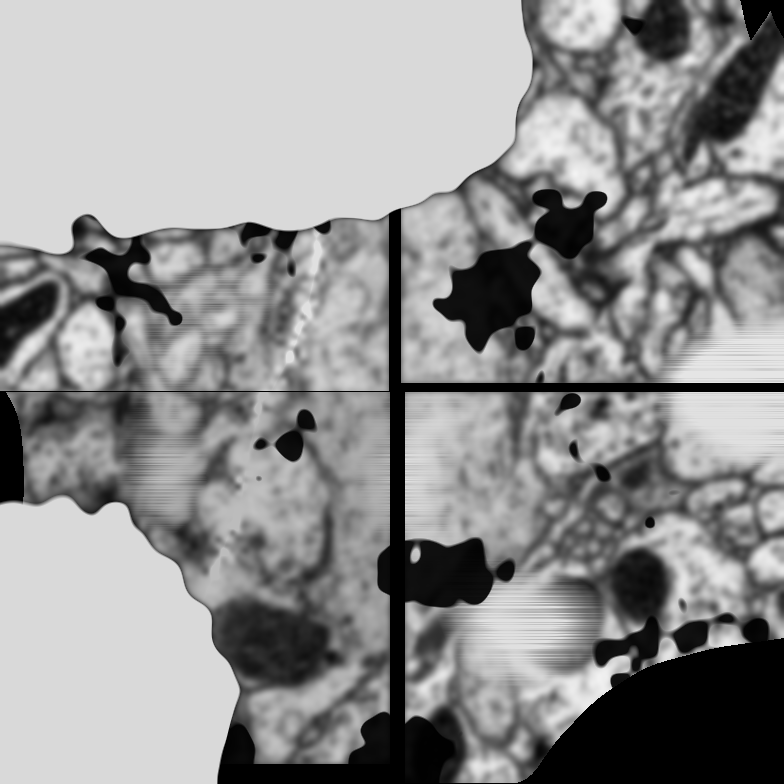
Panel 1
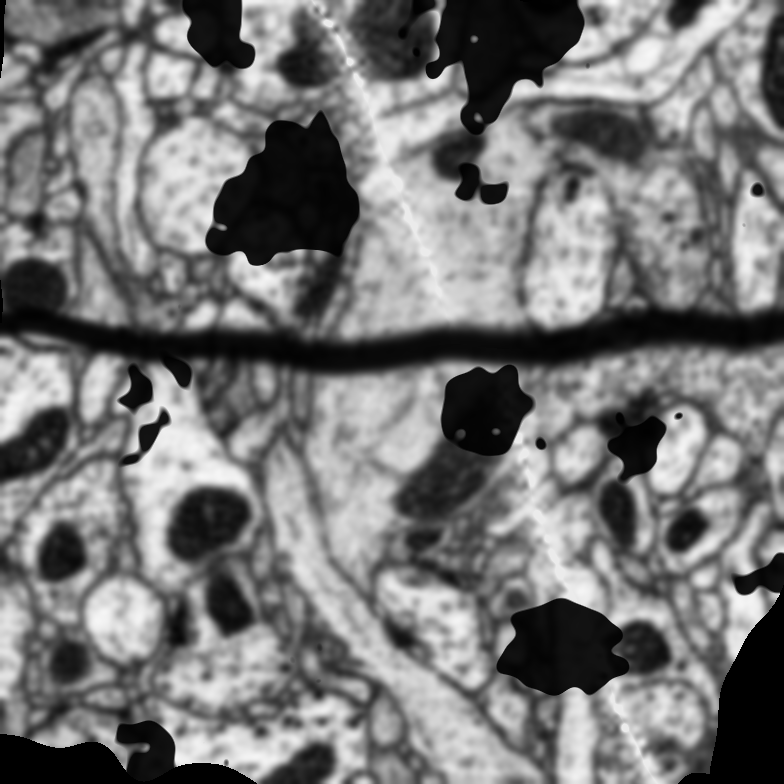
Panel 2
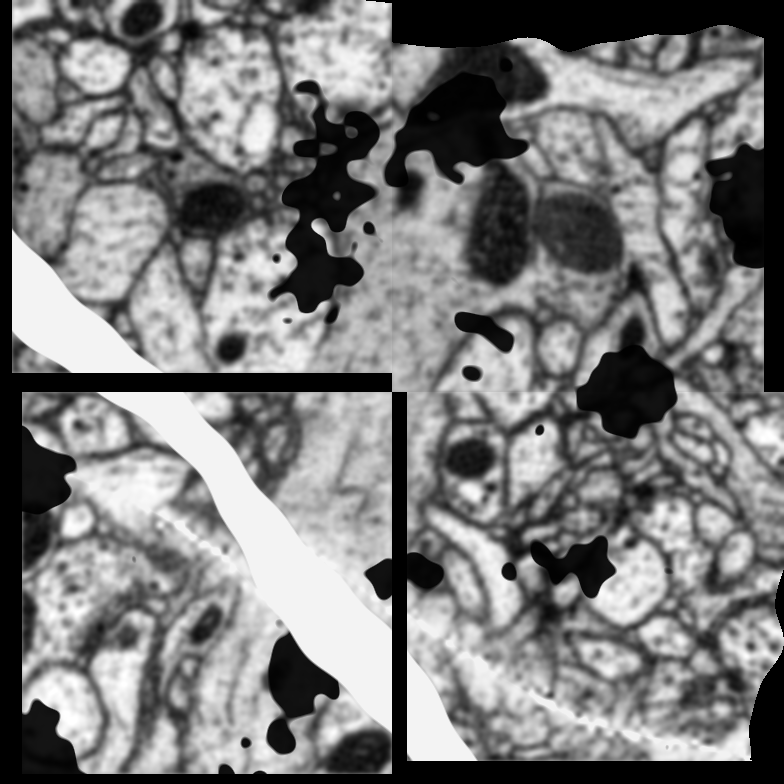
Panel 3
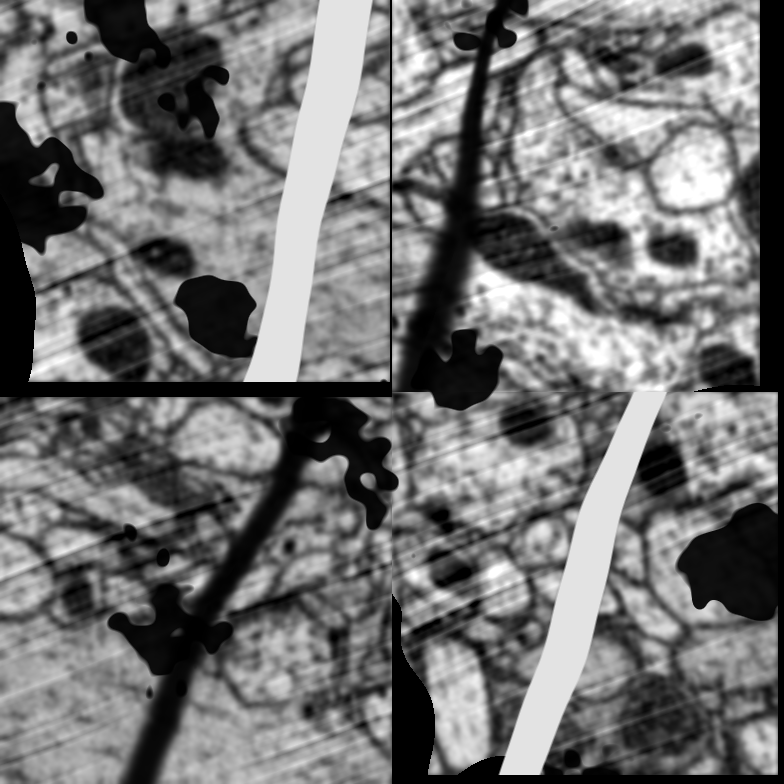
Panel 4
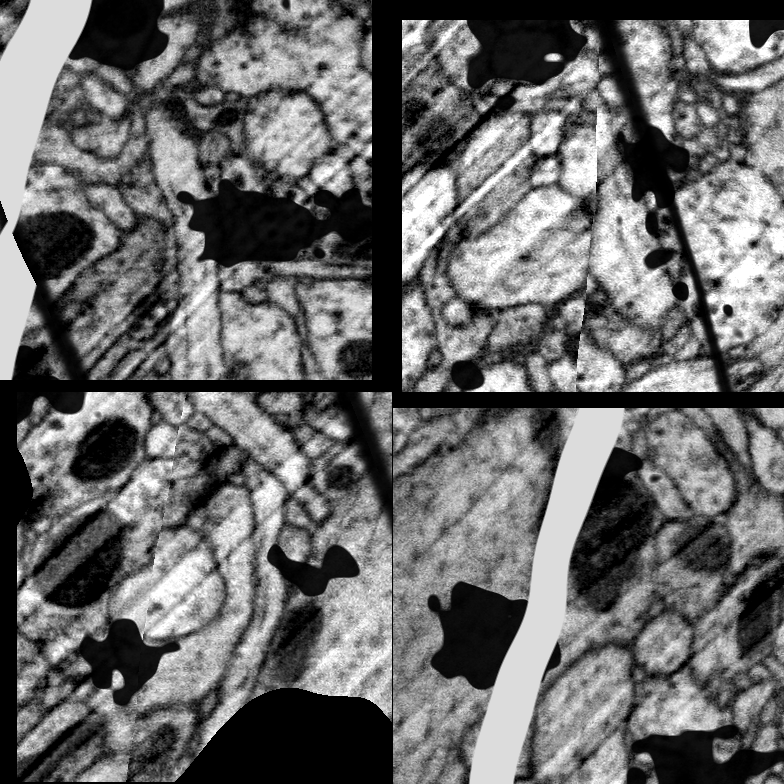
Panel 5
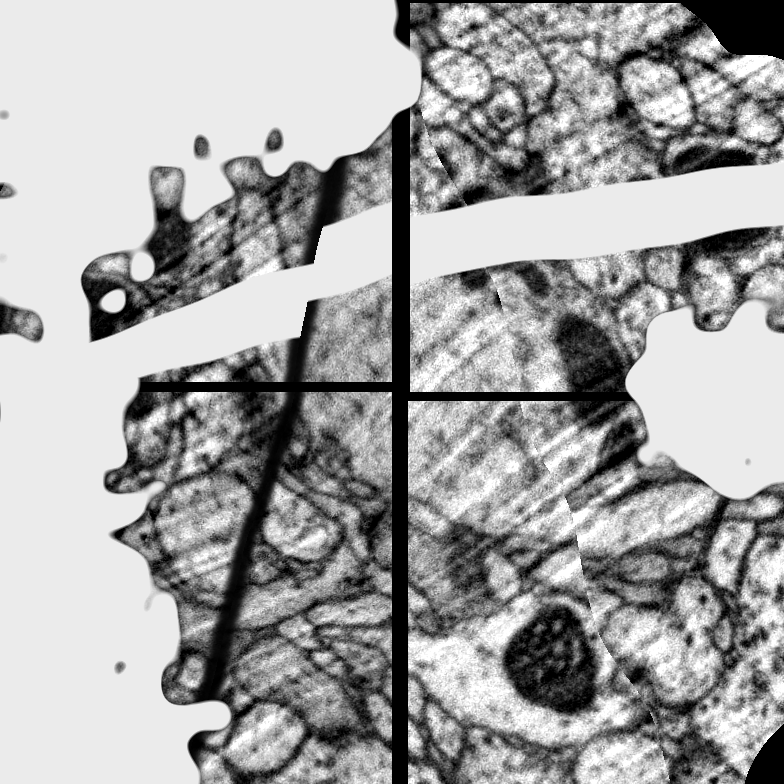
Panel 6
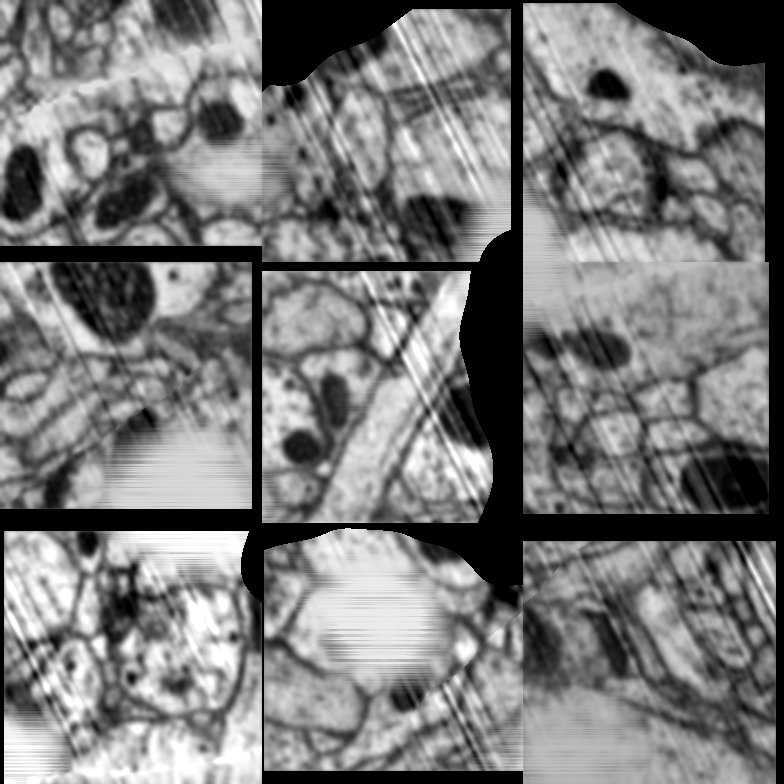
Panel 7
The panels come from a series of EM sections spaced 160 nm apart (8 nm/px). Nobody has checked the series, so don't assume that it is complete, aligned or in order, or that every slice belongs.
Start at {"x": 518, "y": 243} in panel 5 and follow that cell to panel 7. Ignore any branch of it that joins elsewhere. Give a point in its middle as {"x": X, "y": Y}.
{"x": 28, "y": 583}

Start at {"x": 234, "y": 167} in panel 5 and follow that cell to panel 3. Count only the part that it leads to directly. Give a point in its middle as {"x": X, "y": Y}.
{"x": 617, "y": 662}

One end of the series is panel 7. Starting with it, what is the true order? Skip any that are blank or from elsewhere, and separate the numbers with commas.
7, 6, 2, 1, 4, 3, 5

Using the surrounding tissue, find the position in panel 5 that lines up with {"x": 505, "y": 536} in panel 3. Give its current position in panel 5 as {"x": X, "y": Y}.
{"x": 166, "y": 86}

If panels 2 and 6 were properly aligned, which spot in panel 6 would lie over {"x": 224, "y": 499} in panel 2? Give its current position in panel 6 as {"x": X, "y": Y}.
{"x": 534, "y": 630}

